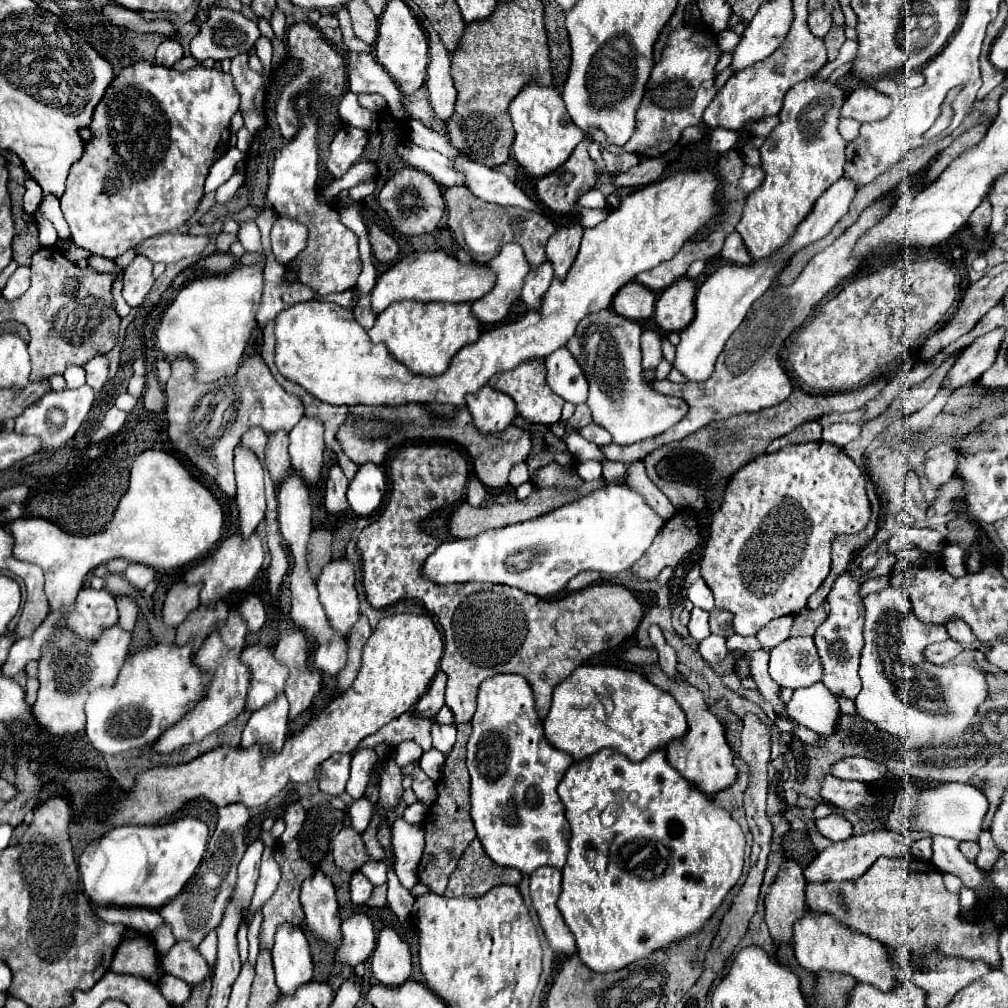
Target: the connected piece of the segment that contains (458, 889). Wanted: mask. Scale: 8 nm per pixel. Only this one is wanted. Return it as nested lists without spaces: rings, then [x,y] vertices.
[[[475,839],[459,859],[459,865],[455,873],[449,877],[449,885],[445,889],[445,897],[481,897],[491,887],[507,883],[507,885],[519,885],[523,873],[517,869],[501,867],[493,863],[487,853],[483,851],[479,839]]]

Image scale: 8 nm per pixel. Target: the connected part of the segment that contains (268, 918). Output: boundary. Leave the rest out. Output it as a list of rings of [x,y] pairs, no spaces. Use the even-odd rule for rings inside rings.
[[[293,803],[285,809],[283,813],[283,821],[285,821],[285,833],[279,837],[277,845],[275,845],[275,861],[279,863],[281,867],[281,883],[279,883],[279,889],[277,893],[269,899],[269,903],[263,907],[263,923],[261,923],[261,931],[259,931],[259,945],[267,951],[273,949],[273,935],[275,935],[275,929],[281,925],[281,923],[291,923],[291,925],[301,925],[305,915],[303,915],[303,907],[301,907],[301,901],[299,901],[299,891],[301,891],[301,885],[307,877],[313,877],[313,873],[317,871],[317,867],[313,867],[311,863],[307,863],[301,853],[299,853],[299,841],[297,841],[297,835],[303,827],[303,821],[305,821],[305,809],[301,807],[301,803]]]

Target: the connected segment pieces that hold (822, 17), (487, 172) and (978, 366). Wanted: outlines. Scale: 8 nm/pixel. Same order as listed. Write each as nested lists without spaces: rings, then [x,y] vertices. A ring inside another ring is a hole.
[[[821,7],[813,13],[809,13],[809,27],[811,27],[811,33],[813,35],[819,35],[819,37],[825,37],[831,29],[831,11]]]
[[[467,157],[455,159],[455,169],[465,175],[465,187],[483,201],[497,205],[517,205],[527,211],[539,211],[537,203],[531,201],[513,181],[503,173],[493,171],[485,165],[479,165]]]
[[[993,329],[981,337],[977,337],[955,361],[955,367],[951,367],[945,383],[949,381],[951,389],[955,391],[957,387],[977,379],[979,375],[983,375],[997,359],[999,347],[1003,343],[1003,329]]]

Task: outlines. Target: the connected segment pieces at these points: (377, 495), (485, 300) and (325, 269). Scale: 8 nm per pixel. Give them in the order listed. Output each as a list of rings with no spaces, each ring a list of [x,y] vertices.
[[[375,463],[361,465],[347,489],[347,501],[351,511],[359,517],[371,515],[381,505],[385,491],[387,491],[385,471]]]
[[[507,243],[493,261],[485,263],[485,267],[495,275],[495,287],[481,299],[473,301],[471,309],[481,323],[499,323],[507,315],[511,303],[519,299],[529,263],[517,243]]]
[[[309,97],[297,99],[297,109],[301,115],[301,131],[297,137],[281,149],[281,157],[273,165],[269,179],[267,201],[273,205],[273,211],[279,217],[289,217],[307,227],[307,247],[287,263],[287,269],[295,275],[297,283],[303,283],[313,289],[315,295],[343,293],[357,285],[363,263],[359,255],[359,237],[341,223],[341,215],[335,207],[319,201],[317,193],[317,119],[311,115]]]

